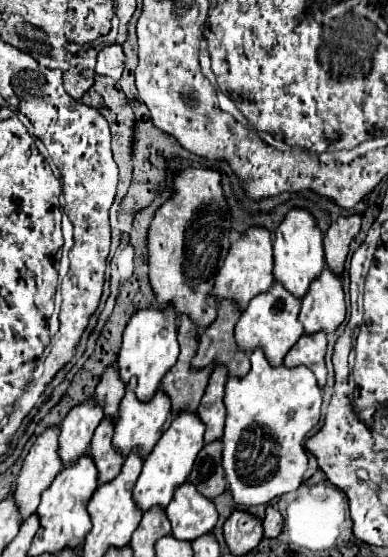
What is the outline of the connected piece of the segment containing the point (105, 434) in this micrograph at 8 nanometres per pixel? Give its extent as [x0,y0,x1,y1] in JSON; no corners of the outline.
[90,417,124,483]

